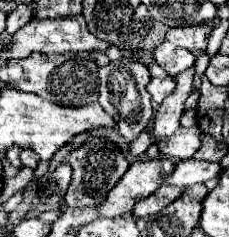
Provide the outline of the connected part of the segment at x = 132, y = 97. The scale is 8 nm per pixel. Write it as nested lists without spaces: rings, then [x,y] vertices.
[[[122,58],[122,60],[110,62],[108,66],[98,68],[98,74],[100,74],[100,100],[98,102],[114,118],[116,126],[120,128],[120,134],[124,134],[128,142],[132,142],[148,126],[154,114],[150,94],[146,92],[146,84],[150,82],[150,72],[144,64]]]

